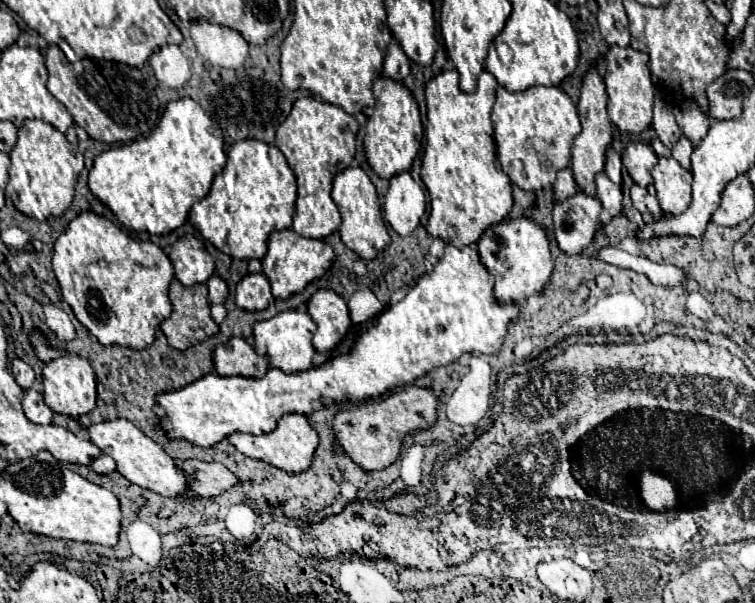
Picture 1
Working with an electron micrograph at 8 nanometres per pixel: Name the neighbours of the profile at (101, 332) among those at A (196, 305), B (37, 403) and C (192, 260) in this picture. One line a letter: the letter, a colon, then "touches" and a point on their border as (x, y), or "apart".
A: touches (170, 302)
B: apart
C: touches (172, 266)

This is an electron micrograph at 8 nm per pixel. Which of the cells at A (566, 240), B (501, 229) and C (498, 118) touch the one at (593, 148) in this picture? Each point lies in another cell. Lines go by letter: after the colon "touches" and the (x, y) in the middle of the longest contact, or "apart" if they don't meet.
A: touches (586, 194)
B: apart
C: touches (576, 135)

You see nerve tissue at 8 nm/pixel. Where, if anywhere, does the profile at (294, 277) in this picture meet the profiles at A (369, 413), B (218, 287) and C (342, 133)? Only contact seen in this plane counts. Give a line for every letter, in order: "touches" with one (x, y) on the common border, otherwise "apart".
A: apart
B: apart
C: touches (305, 236)

